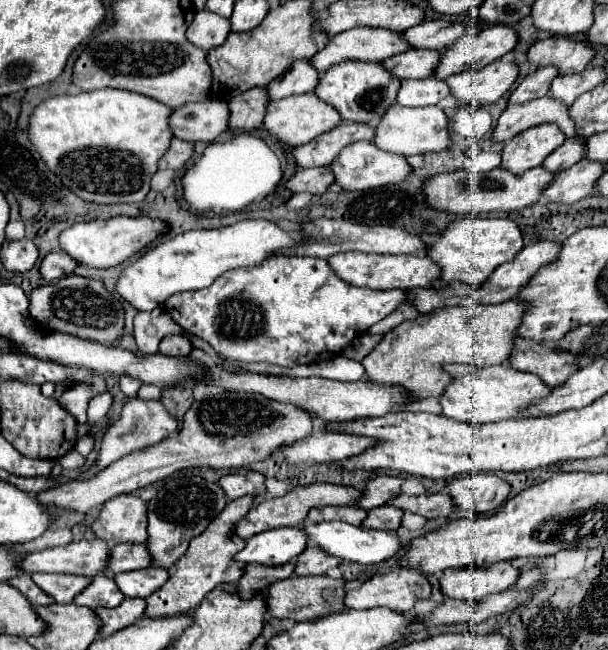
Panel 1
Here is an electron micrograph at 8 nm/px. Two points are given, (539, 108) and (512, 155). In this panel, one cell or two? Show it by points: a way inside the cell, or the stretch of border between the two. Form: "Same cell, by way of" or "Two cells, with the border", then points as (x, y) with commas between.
Two cells, with the border (504, 144), (513, 139), (518, 133), (522, 133), (522, 131), (530, 129), (530, 127), (542, 125), (542, 123), (555, 123), (567, 138)

